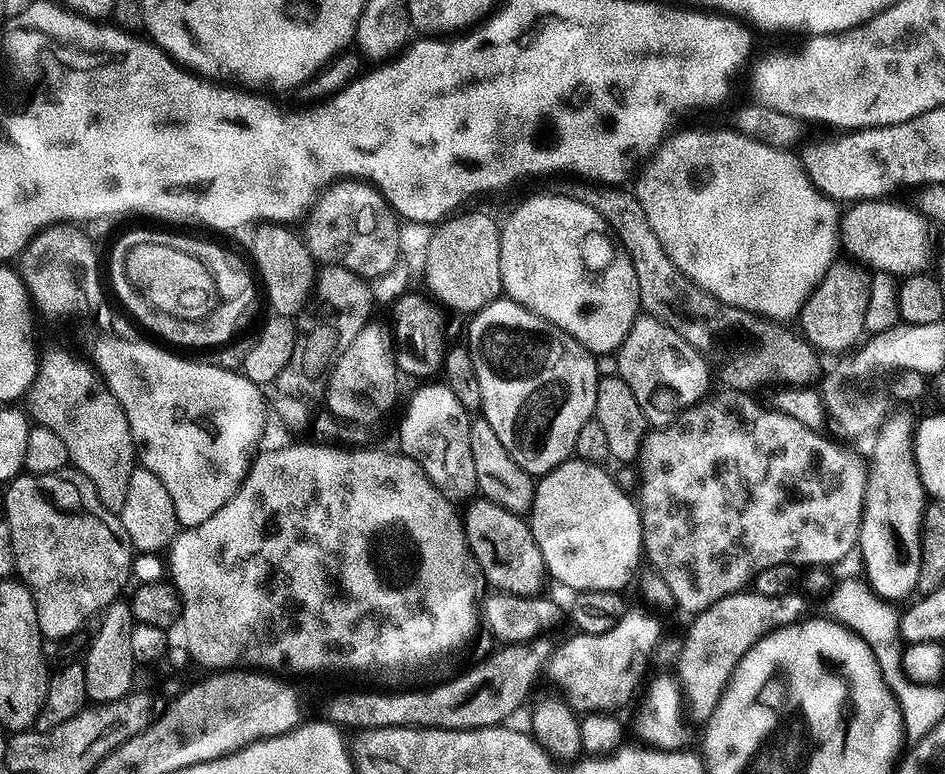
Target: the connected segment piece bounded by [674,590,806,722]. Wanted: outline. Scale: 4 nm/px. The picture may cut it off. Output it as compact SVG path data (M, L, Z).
M745 590L714 602L714 606L710 606L704 612L695 613L693 620L696 621L688 630L688 641L683 641L680 659L675 661L674 668L680 671L678 680L682 685L687 707L688 704L692 707L693 714L700 722L710 719L740 659L763 636L805 619L805 597L800 594L787 595L759 596L754 590Z

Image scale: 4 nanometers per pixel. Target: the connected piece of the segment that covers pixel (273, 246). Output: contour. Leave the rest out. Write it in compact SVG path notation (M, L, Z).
M261 222L251 229L252 260L256 263L255 271L258 273L259 283L260 280L264 283L264 292L268 295L271 311L278 316L295 318L300 315L311 297L318 264L312 259L307 243L301 237L299 240L292 231L291 227L283 224L267 222Z

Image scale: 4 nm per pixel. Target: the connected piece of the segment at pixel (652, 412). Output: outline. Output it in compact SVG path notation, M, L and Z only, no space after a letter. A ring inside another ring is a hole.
M647 314L636 317L634 326L630 326L630 334L626 334L614 359L616 359L615 371L624 379L626 386L634 390L634 398L638 398L638 406L642 406L644 416L652 426L670 424L673 420L683 416L688 409L695 408L709 395L708 383L714 380L714 372L708 361L698 350L694 350L694 346L690 346L690 342L674 334L670 326L658 322Z

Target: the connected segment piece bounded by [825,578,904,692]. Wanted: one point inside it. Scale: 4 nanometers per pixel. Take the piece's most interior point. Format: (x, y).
(852, 603)

